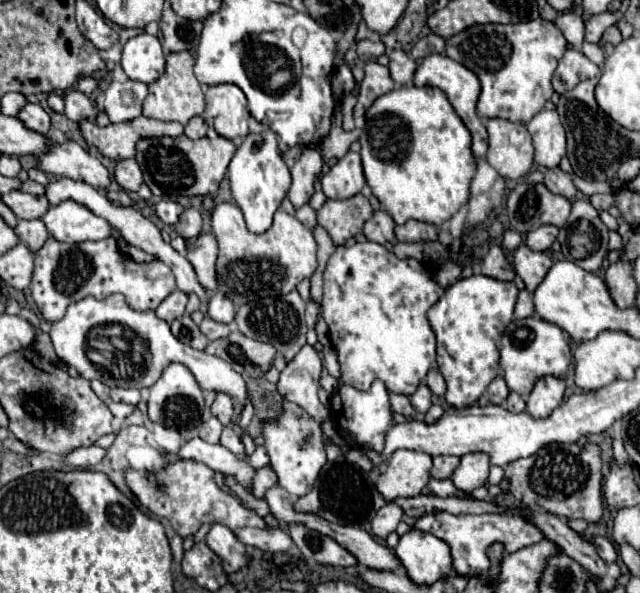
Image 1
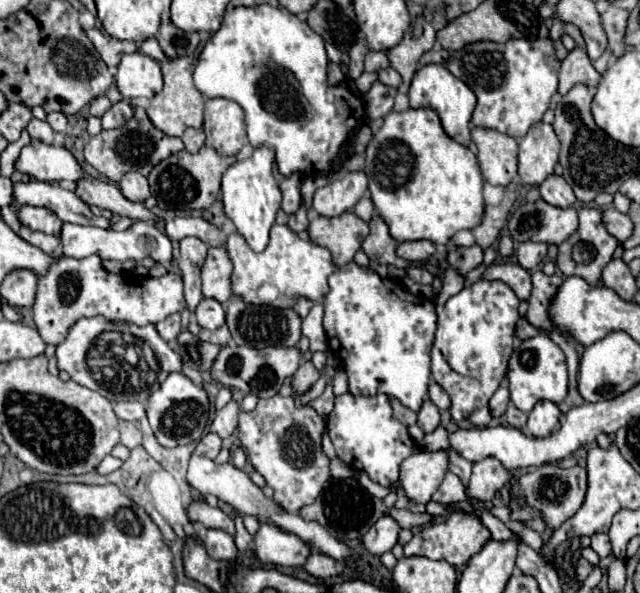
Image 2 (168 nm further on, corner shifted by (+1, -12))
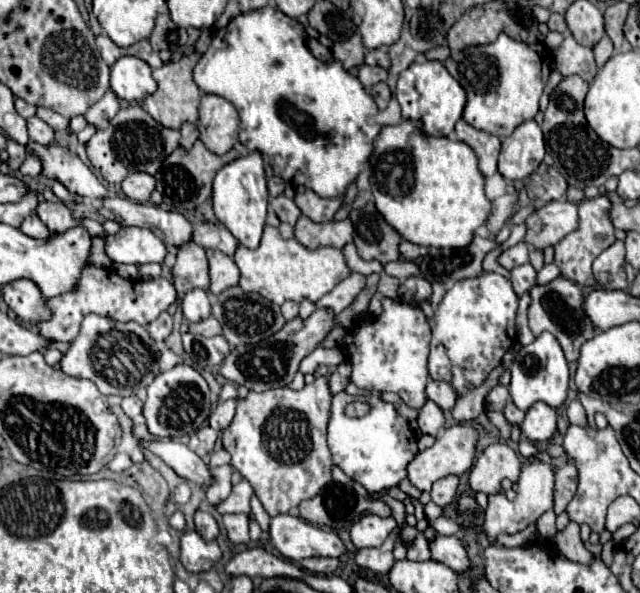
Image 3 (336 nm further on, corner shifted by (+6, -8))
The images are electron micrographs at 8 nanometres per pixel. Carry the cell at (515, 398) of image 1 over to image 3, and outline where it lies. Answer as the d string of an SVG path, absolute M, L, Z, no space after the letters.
M508 400L506 408L504 408L504 416L506 416L506 420L508 420L510 424L522 424L522 420L524 420L524 412L518 410L512 400Z

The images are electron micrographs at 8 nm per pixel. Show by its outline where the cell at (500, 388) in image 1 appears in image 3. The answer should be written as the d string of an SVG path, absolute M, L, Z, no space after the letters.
M498 384L486 396L486 410L490 410L490 412L502 412L506 400L508 400L508 388L502 386L502 384Z

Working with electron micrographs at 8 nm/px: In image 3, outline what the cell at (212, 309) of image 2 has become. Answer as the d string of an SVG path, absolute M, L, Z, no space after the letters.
M192 290L182 298L182 310L184 318L188 322L202 322L208 316L212 316L212 306L208 300L206 290Z

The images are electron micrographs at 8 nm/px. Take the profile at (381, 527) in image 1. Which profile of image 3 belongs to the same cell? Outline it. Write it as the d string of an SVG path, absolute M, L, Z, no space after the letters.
M364 516L350 528L350 538L356 548L376 548L382 546L390 532L396 528L394 518L380 518L380 516Z

